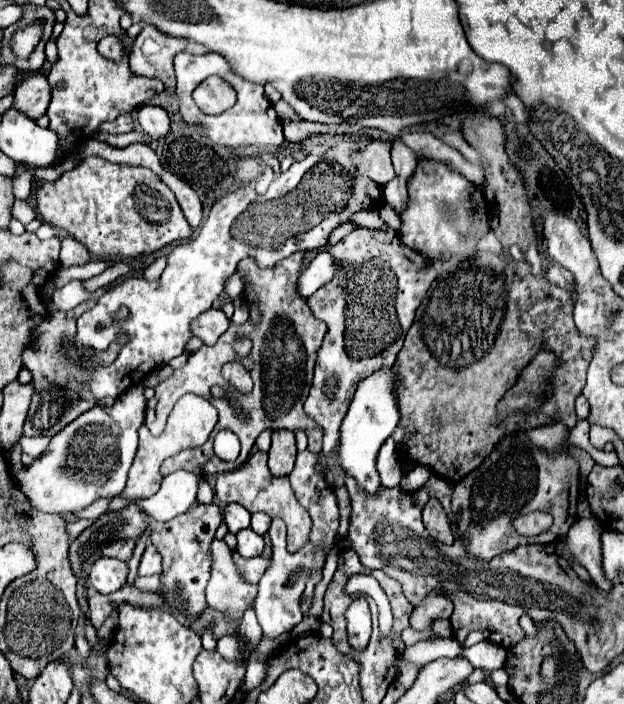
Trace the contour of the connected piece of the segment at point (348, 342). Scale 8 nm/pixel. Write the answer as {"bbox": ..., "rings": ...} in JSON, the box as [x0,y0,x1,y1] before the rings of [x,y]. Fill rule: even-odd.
{"bbox":[304,228,436,458],"rings":[[[358,228],[338,244],[328,246],[328,252],[338,262],[338,272],[334,280],[308,298],[314,316],[328,324],[328,332],[318,354],[310,394],[304,402],[306,414],[324,428],[322,456],[326,458],[340,444],[340,424],[358,380],[396,362],[416,308],[436,278],[432,262],[420,252],[406,248],[394,230]],[[330,378],[336,380],[332,398],[326,396],[326,382]]]}

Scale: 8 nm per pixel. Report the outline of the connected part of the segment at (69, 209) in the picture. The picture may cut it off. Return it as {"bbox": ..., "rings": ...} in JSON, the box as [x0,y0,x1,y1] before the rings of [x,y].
{"bbox":[36,158,192,258],"rings":[[[86,158],[56,182],[44,182],[44,188],[36,192],[36,202],[46,224],[82,242],[102,258],[152,254],[192,234],[174,192],[152,170],[142,166]]]}

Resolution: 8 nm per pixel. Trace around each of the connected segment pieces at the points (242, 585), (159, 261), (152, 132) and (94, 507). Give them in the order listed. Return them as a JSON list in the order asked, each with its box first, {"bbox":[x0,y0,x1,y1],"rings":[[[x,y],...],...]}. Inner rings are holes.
[{"bbox":[206,540,256,620],"rings":[[[212,540],[210,544],[212,572],[206,586],[206,600],[212,608],[226,612],[228,620],[240,620],[246,606],[256,598],[256,586],[244,582],[238,574],[232,550],[224,540]]]},{"bbox":[144,256,166,280],"rings":[[[160,256],[160,258],[156,258],[156,260],[144,270],[144,278],[146,278],[146,280],[156,280],[156,278],[162,274],[164,268],[166,268],[166,256]]]},{"bbox":[138,104,170,138],"rings":[[[152,104],[140,106],[138,108],[138,122],[140,122],[142,130],[148,136],[154,136],[154,138],[162,138],[170,130],[168,112],[164,108],[160,108],[160,106],[152,106]]]},{"bbox":[74,500,108,520],"rings":[[[94,500],[88,508],[80,510],[80,512],[74,512],[76,518],[90,518],[90,520],[96,520],[98,516],[102,516],[108,508],[108,500]]]}]

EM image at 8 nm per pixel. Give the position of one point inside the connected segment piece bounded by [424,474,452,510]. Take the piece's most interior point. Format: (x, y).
(439, 488)

